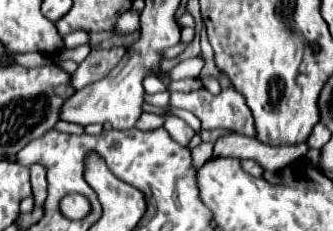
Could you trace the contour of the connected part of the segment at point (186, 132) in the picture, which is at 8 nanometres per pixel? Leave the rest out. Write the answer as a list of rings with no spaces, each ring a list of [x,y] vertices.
[[[165,116],[165,130],[171,134],[171,138],[183,146],[189,144],[189,140],[195,136],[193,128],[187,126],[183,120],[175,118],[175,116]]]

